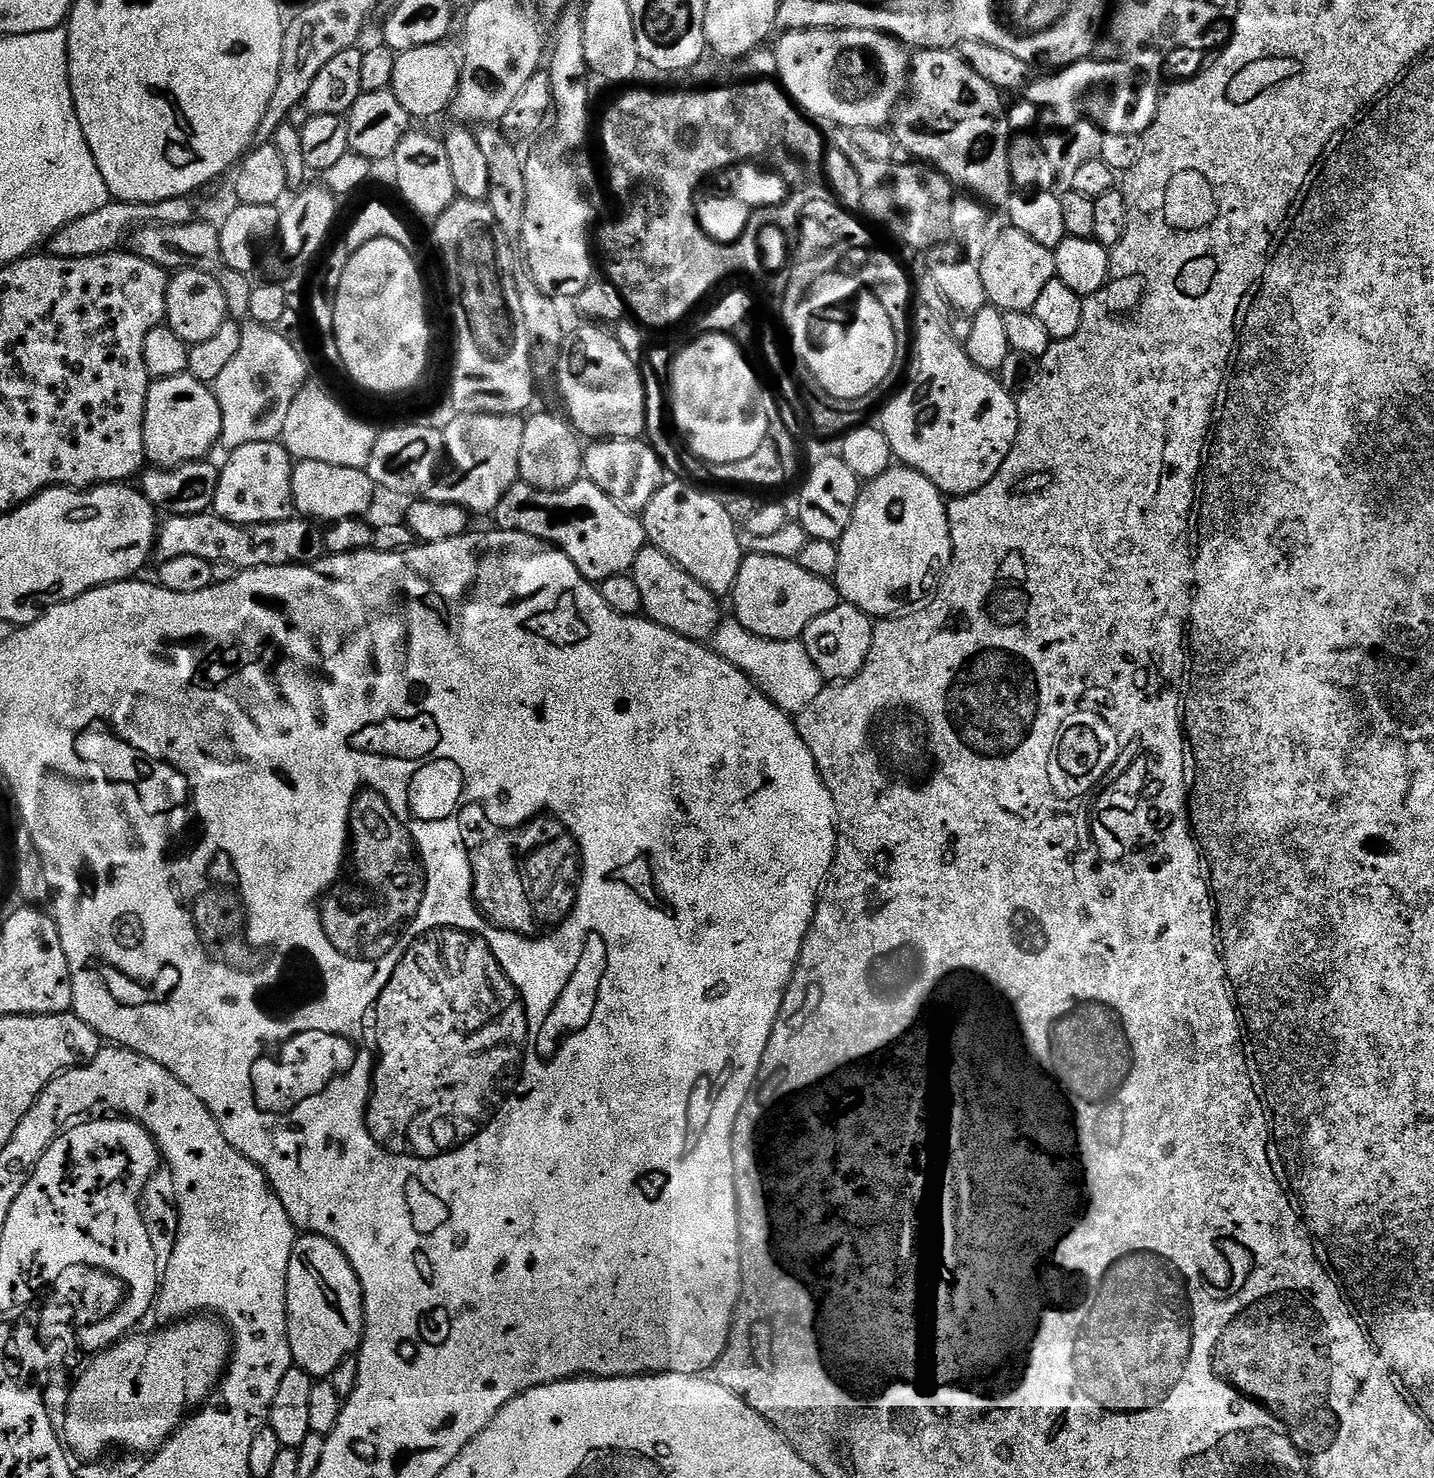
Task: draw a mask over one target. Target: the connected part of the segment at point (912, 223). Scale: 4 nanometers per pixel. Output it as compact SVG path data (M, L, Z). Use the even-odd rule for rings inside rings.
M876 162L864 164L864 168L857 172L864 172L864 182L861 184L865 193L863 211L866 210L874 219L881 220L898 239L921 250L945 243L949 239L952 230L954 185L941 172L920 162Z

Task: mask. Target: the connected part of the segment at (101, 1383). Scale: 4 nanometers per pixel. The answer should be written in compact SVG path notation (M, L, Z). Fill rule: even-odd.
M200 1314L195 1318L185 1318L169 1323L164 1326L161 1332L148 1332L145 1336L129 1335L127 1338L117 1340L115 1344L103 1349L95 1357L96 1361L85 1370L80 1376L80 1381L76 1385L71 1385L68 1394L68 1409L66 1410L66 1442L68 1451L73 1457L81 1456L82 1461L92 1462L103 1457L107 1448L129 1448L132 1454L151 1454L156 1449L161 1448L171 1436L176 1433L176 1429L184 1423L189 1414L195 1413L203 1405L204 1401L216 1391L230 1359L230 1332L219 1319L209 1318Z

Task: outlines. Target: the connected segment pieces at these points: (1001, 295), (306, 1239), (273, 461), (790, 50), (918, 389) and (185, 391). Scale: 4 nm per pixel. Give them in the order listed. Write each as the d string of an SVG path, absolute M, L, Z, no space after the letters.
M1011 226L998 234L998 242L990 246L990 251L978 263L988 303L1003 313L1031 312L1046 282L1057 279L1055 251L1034 242L1030 234L1022 234L1022 230Z
M304 1234L290 1254L288 1271L288 1341L295 1367L306 1370L313 1378L331 1377L332 1371L359 1349L364 1338L364 1295L354 1274L354 1266L333 1240Z
M275 440L252 442L227 453L228 461L220 468L220 485L216 491L215 515L231 524L273 524L293 519L296 503L292 497L292 469L294 459Z
M802 30L783 33L779 38L775 75L792 103L813 121L825 120L845 130L862 126L883 128L891 121L900 101L909 91L912 71L910 52L892 36L870 30Z
M923 306L914 312L914 339L911 341L912 365L909 366L908 388L904 388L884 408L878 420L879 427L884 429L886 438L892 447L892 455L903 467L918 470L945 497L969 496L994 474L1006 462L1014 442L1018 438L1017 397L1009 392L993 373L974 366L968 357L968 349L961 341L948 332L945 321L934 314L934 310Z
M187 374L165 380L153 379L148 385L144 415L144 454L153 465L177 468L192 460L205 459L212 447L221 443L222 410L213 389Z

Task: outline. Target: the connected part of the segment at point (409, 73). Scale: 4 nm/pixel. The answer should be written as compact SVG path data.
M441 42L430 46L418 46L414 50L399 53L394 62L391 90L402 102L408 115L417 121L428 120L431 116L440 116L452 107L456 89L460 87L461 61L448 49L447 43Z

